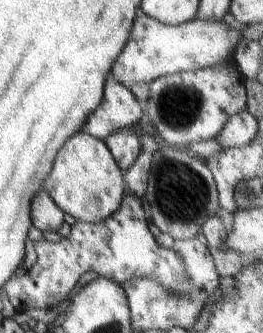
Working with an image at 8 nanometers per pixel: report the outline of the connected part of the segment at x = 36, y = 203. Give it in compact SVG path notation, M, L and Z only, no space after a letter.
M44 188L31 199L30 217L32 225L43 233L58 230L64 222L64 212L50 199Z

